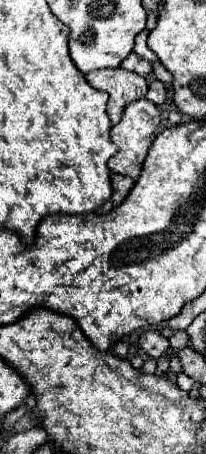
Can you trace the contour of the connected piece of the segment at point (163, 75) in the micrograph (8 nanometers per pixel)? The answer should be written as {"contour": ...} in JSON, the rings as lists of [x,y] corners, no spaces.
{"contour":[[[160,61],[153,63],[153,73],[158,80],[168,86],[172,86],[173,77]]]}

